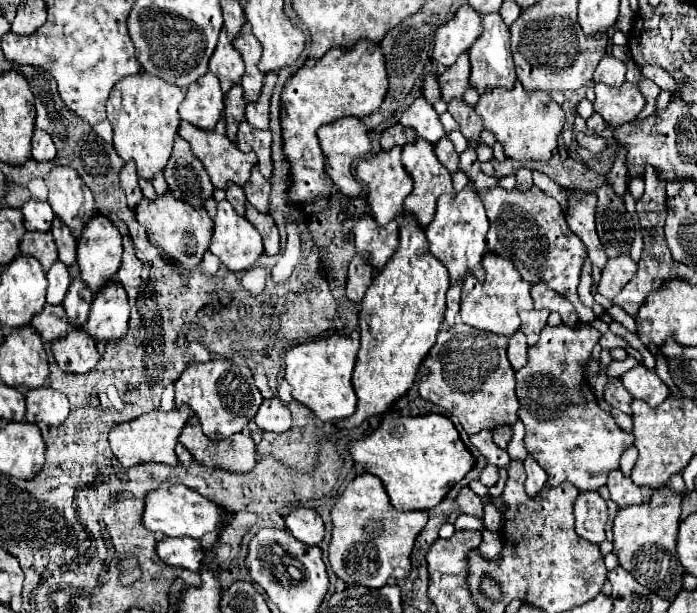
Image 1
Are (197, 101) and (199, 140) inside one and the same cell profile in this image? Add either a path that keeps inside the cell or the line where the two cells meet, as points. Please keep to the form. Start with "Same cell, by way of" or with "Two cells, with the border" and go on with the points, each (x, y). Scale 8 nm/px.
Two cells, with the border (182, 121), (192, 123), (195, 127), (199, 127), (199, 129), (202, 130), (213, 130), (216, 127), (216, 124), (220, 122), (220, 118), (223, 116)

